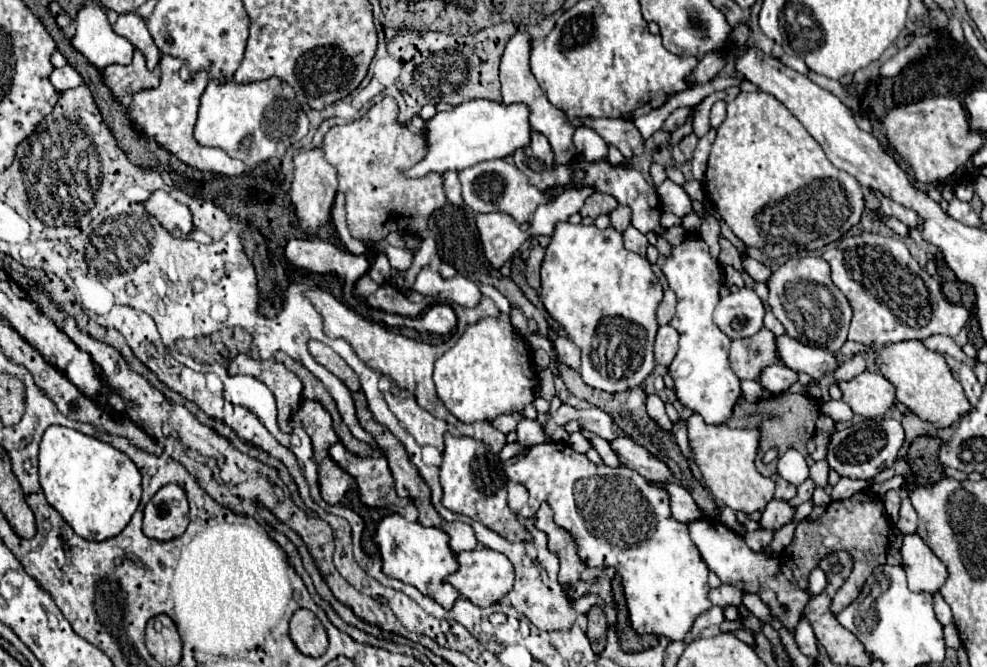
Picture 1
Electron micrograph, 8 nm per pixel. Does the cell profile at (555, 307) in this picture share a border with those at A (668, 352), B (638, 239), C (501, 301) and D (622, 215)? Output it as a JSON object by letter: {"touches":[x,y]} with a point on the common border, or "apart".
{"A":{"touches":[653,345]},"B":{"touches":[629,250]},"C":"apart","D":{"touches":[615,229]}}

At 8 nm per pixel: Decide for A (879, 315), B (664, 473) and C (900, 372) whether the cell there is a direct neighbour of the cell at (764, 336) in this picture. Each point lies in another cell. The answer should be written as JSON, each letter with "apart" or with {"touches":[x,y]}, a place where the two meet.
{"A":"apart","B":"apart","C":"apart"}

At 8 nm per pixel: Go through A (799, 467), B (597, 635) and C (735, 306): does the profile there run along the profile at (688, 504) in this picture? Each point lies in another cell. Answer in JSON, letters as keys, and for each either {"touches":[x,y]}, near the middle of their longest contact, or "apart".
{"A":"apart","B":"apart","C":"apart"}

